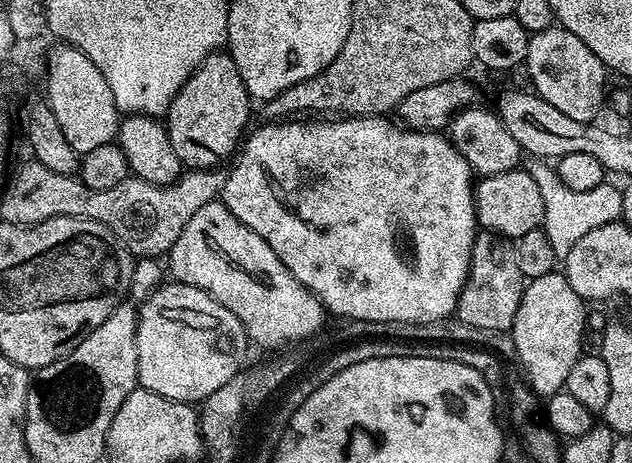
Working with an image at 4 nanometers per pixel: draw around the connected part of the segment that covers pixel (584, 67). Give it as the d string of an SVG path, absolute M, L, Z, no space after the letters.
M553 25L544 31L529 34L526 62L535 94L550 101L554 109L583 123L591 123L597 118L600 106L602 109L606 103L606 68L602 61L598 61L598 57L594 57L594 53L590 53L590 49L586 49L586 45L582 45L578 37L574 37L574 33Z

